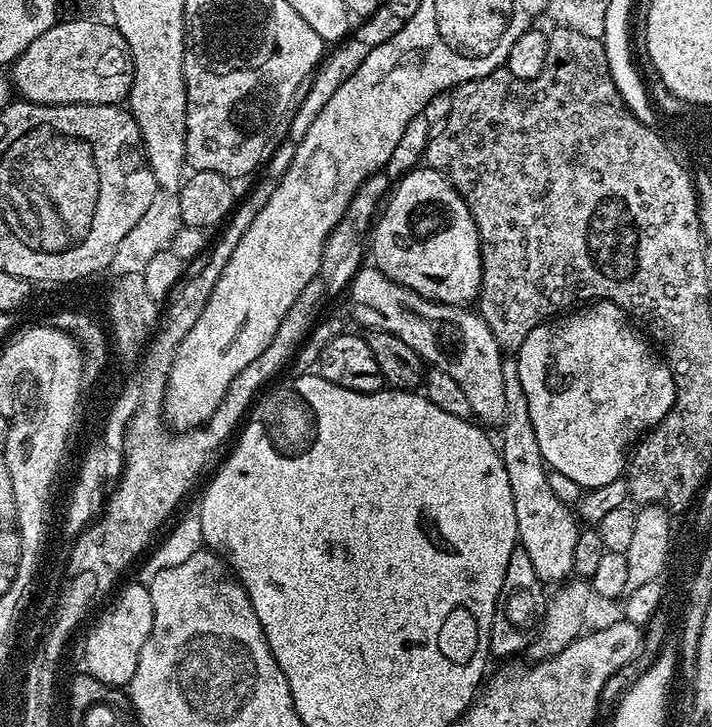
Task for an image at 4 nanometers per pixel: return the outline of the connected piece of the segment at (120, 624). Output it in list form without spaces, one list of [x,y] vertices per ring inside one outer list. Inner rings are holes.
[[[131,582],[119,589],[120,597],[112,604],[109,612],[100,616],[100,621],[88,632],[84,640],[83,671],[88,672],[98,682],[109,684],[111,688],[123,689],[134,678],[138,654],[150,638],[154,626],[154,602],[150,602],[150,590],[146,584]]]

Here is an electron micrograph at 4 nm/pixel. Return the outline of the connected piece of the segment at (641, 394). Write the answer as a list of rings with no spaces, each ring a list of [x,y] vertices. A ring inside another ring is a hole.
[[[602,300],[581,308],[584,308],[581,312],[572,310],[534,326],[520,344],[518,363],[530,422],[534,422],[534,434],[544,463],[549,469],[572,478],[581,489],[591,490],[625,475],[630,445],[639,441],[645,430],[660,424],[668,411],[675,407],[676,379],[671,367],[644,341],[643,331],[618,305]]]

